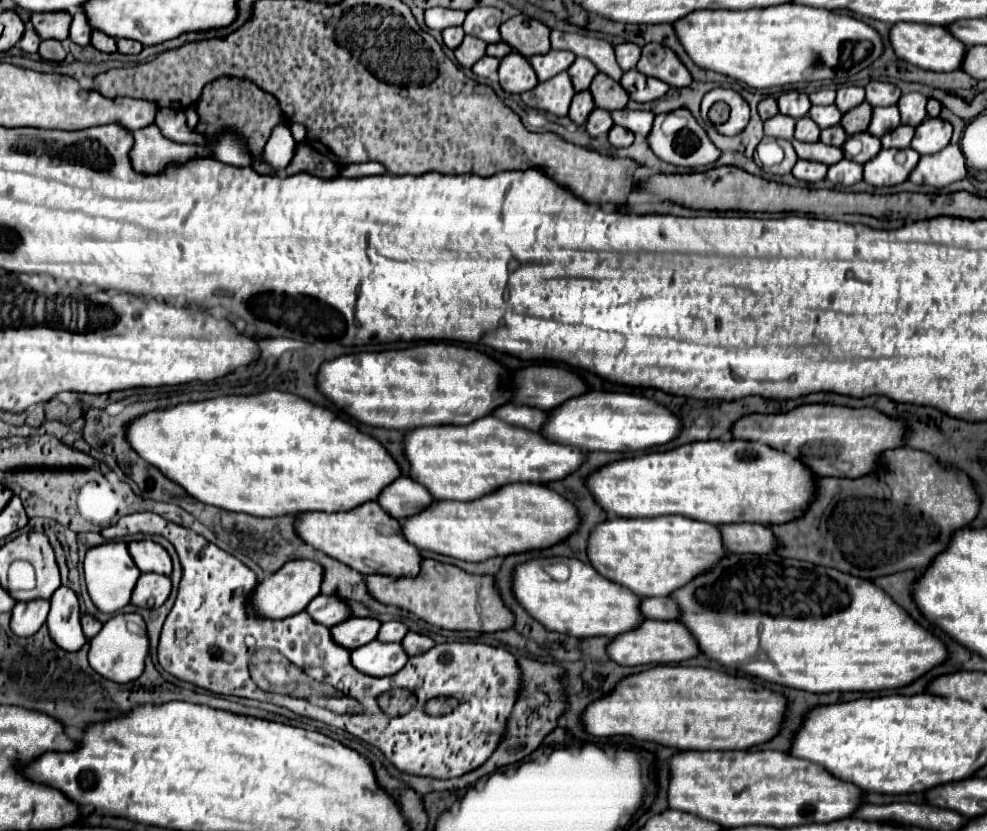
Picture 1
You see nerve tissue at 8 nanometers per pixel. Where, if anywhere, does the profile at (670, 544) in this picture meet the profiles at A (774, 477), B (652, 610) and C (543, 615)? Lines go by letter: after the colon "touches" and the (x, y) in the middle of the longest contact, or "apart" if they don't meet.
A: touches (665, 514)
B: touches (654, 596)
C: touches (612, 581)

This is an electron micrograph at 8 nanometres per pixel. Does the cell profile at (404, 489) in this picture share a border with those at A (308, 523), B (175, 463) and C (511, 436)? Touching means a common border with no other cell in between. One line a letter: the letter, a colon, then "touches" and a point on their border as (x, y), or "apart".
A: touches (386, 511)
B: touches (385, 486)
C: touches (422, 486)

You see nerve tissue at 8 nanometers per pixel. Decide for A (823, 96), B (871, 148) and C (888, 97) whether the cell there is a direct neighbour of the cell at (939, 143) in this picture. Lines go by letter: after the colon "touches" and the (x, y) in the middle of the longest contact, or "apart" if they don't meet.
A: apart
B: apart
C: apart

